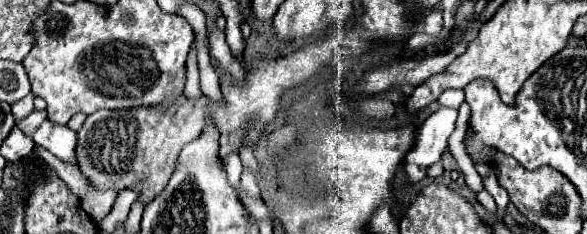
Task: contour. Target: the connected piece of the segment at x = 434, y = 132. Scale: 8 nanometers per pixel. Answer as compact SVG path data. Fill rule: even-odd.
M439 107L419 127L417 143L405 157L405 173L409 183L417 183L427 175L427 167L437 163L447 149L447 139L455 131L459 111L451 107Z

